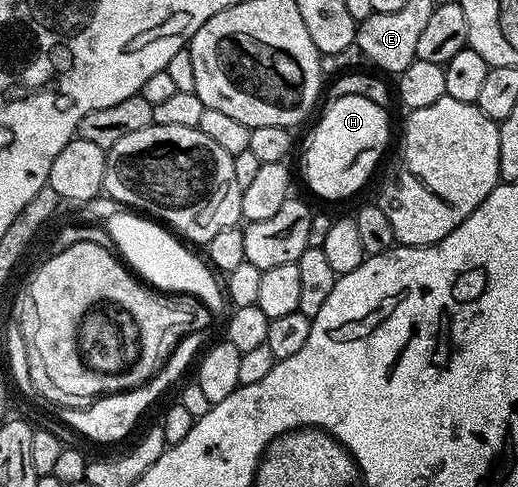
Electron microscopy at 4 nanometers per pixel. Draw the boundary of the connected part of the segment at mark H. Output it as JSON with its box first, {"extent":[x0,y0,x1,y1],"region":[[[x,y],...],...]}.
{"extent":[303,97,391,200],"region":[[[337,97],[328,104],[303,144],[303,180],[313,195],[323,200],[343,200],[361,191],[374,174],[387,148],[391,124],[387,121],[388,109],[369,102],[369,98]]]}

